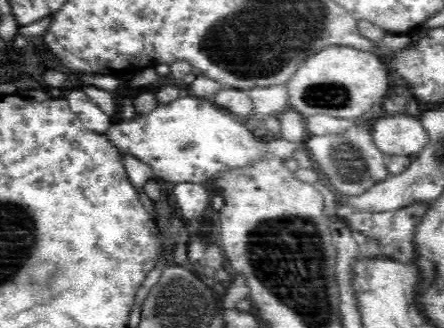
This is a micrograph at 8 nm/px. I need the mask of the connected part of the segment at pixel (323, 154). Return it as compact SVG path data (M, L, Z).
M357 121L355 128L351 128L347 134L341 136L312 136L308 135L303 141L305 151L311 157L312 162L317 162L319 168L325 172L340 197L356 199L371 191L384 179L388 179L389 172L387 156L375 148L371 140L367 124Z

